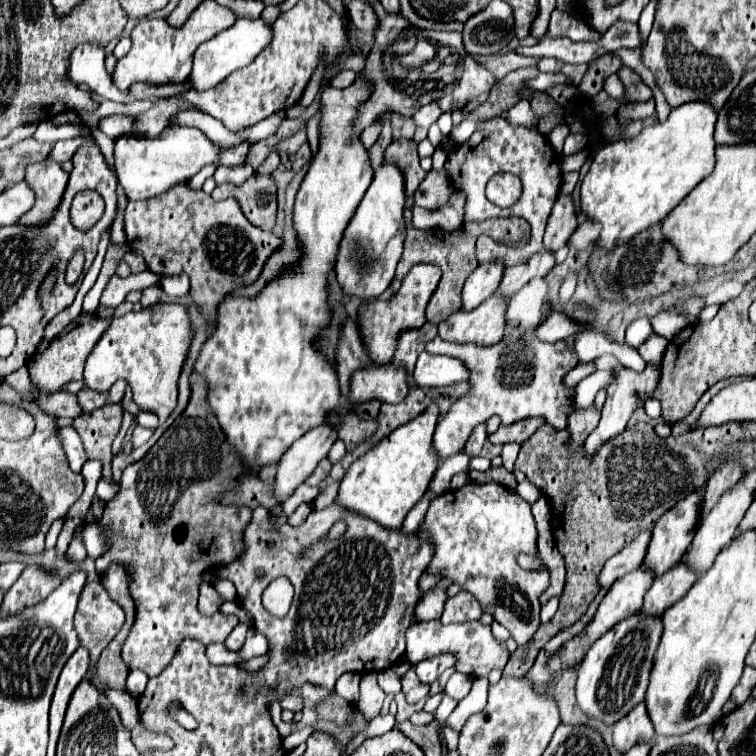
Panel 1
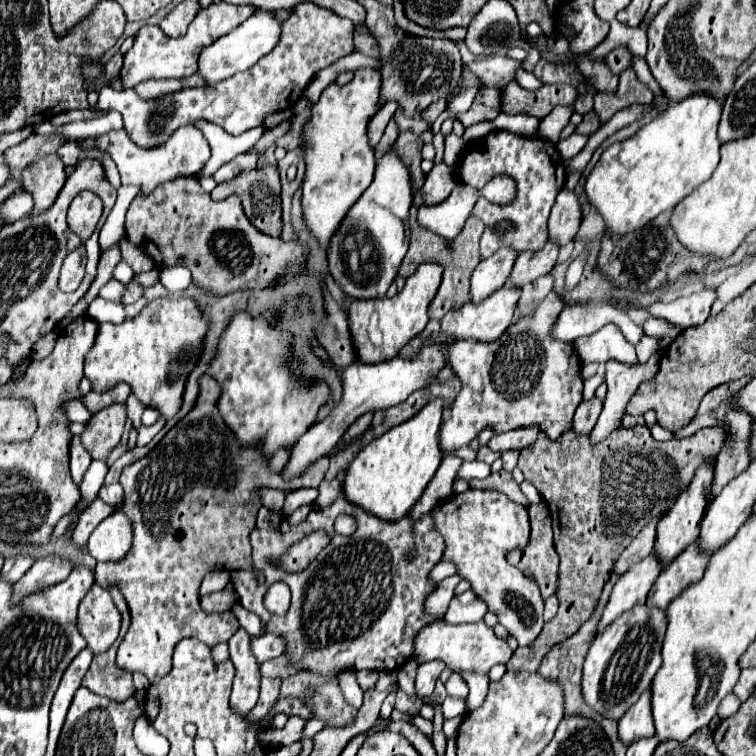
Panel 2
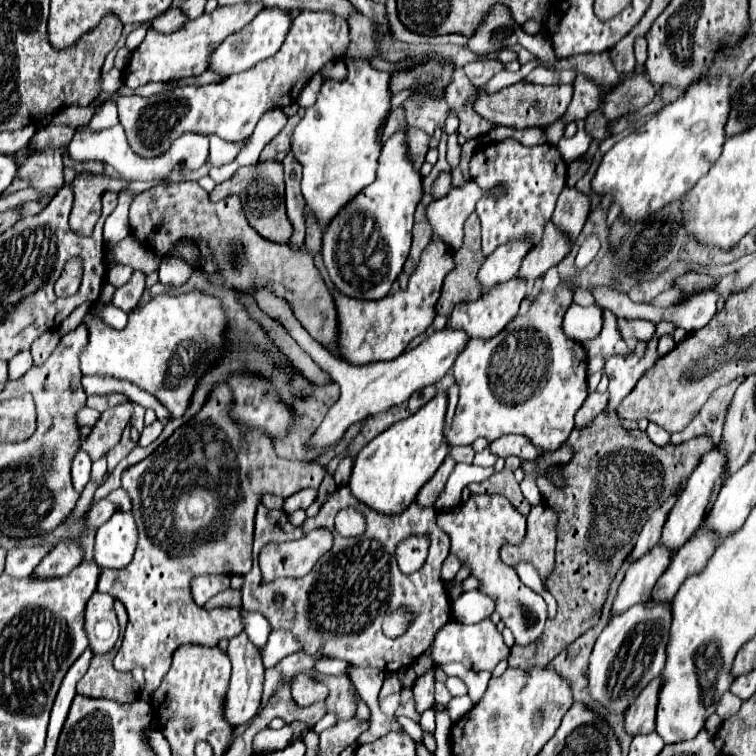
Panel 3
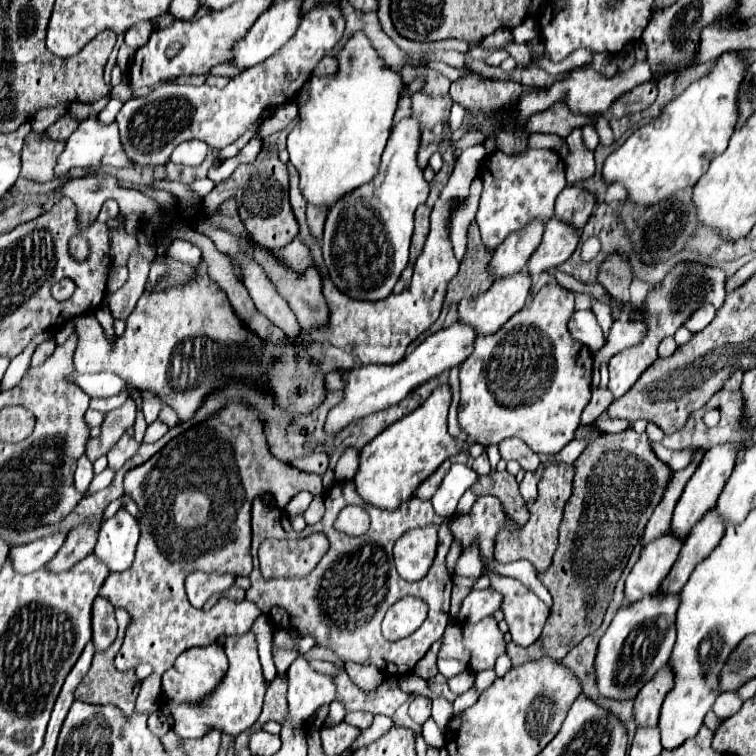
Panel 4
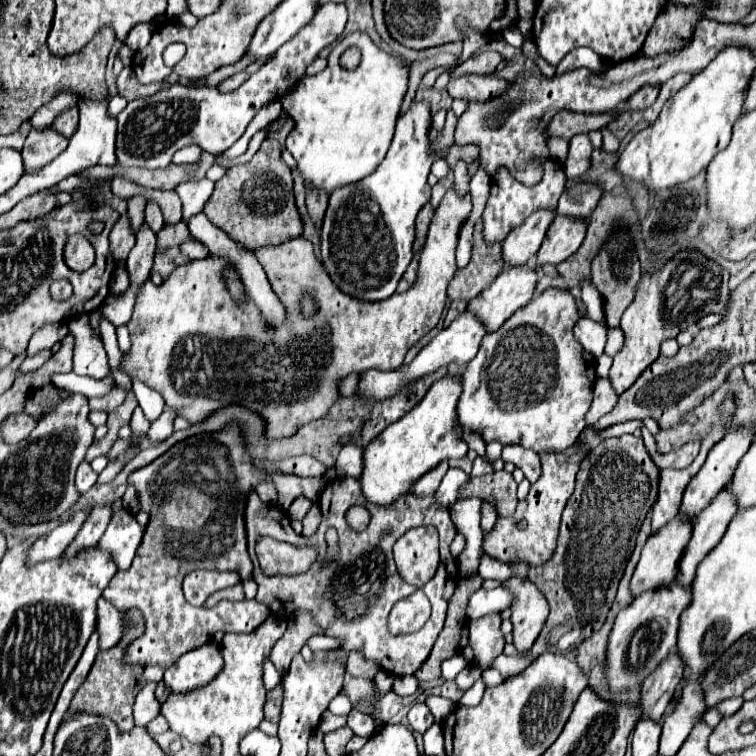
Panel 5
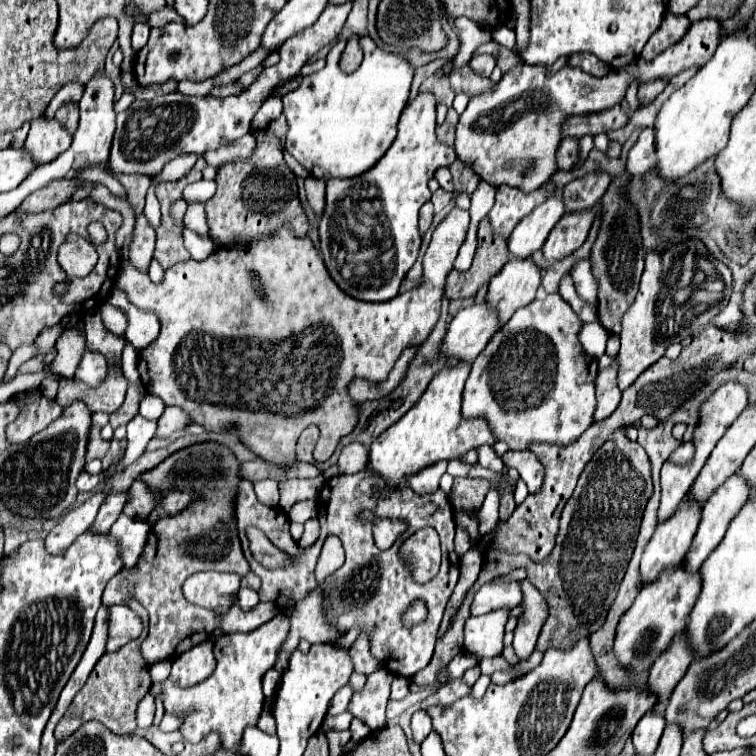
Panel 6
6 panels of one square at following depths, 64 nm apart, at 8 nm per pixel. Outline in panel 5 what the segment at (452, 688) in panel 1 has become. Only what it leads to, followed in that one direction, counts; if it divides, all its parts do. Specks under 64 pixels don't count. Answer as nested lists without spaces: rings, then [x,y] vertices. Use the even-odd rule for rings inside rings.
[[[468,666],[468,668],[464,668],[464,670],[454,678],[454,682],[456,682],[456,686],[458,686],[460,690],[468,690],[468,688],[480,678],[480,674],[482,674],[480,668]]]

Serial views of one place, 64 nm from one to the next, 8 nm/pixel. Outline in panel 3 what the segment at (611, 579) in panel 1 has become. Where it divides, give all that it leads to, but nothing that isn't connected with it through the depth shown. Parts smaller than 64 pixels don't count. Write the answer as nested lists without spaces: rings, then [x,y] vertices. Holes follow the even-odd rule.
[[[672,496],[672,500],[666,500],[664,506],[650,516],[648,524],[644,524],[644,528],[642,528],[642,532],[638,536],[638,542],[634,544],[634,548],[630,552],[630,560],[632,562],[638,560],[640,556],[644,556],[646,552],[650,552],[660,542],[662,524],[664,524],[664,520],[666,520],[666,516],[668,516],[668,512],[670,512],[670,508],[672,508],[674,502],[676,502],[676,496]]]

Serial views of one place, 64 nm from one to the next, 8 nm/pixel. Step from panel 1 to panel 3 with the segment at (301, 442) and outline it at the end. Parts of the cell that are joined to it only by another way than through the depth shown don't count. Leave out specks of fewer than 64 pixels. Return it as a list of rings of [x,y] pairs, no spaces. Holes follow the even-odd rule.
[[[252,288],[256,292],[258,304],[264,312],[268,312],[270,316],[278,318],[284,328],[290,332],[290,336],[298,342],[298,346],[302,350],[306,350],[312,360],[332,376],[332,380],[340,386],[340,398],[338,402],[328,410],[326,418],[322,420],[322,424],[318,426],[318,430],[310,436],[306,448],[312,454],[320,454],[322,450],[326,450],[328,446],[340,442],[340,438],[344,436],[344,432],[348,430],[350,424],[360,422],[364,418],[370,418],[374,414],[380,414],[384,410],[390,410],[392,406],[398,406],[402,402],[406,402],[414,392],[424,390],[430,384],[436,384],[450,368],[452,368],[452,360],[456,360],[456,352],[460,352],[460,348],[464,348],[464,340],[468,340],[468,336],[464,336],[464,332],[460,330],[450,330],[444,328],[436,334],[432,334],[428,340],[424,340],[418,348],[408,350],[404,354],[400,354],[396,360],[390,362],[374,362],[374,364],[364,364],[364,366],[354,366],[342,360],[336,360],[322,344],[318,344],[316,340],[312,340],[312,336],[302,328],[302,324],[292,316],[288,304],[274,296],[272,292],[264,290],[264,288]]]

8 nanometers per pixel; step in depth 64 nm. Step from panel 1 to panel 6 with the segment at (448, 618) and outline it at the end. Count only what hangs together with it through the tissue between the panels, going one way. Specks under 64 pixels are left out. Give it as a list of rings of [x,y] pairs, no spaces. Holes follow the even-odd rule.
[[[518,582],[508,584],[484,584],[476,594],[470,606],[472,616],[482,616],[500,608],[514,608],[520,604],[520,586]]]

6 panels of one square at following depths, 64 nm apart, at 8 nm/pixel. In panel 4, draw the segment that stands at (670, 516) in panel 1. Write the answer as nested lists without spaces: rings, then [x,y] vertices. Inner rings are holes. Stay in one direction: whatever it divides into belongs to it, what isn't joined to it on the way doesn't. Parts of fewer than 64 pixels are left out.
[[[732,442],[732,444],[720,444],[720,446],[714,446],[710,450],[706,450],[702,462],[698,464],[696,472],[692,474],[692,478],[688,480],[676,508],[674,508],[674,516],[672,516],[672,526],[670,526],[670,532],[674,538],[680,538],[684,540],[690,530],[694,528],[694,524],[700,520],[700,516],[704,516],[704,512],[708,512],[708,508],[714,508],[716,506],[716,500],[728,480],[728,476],[732,474],[734,470],[734,458],[736,458],[736,448],[740,444]]]

